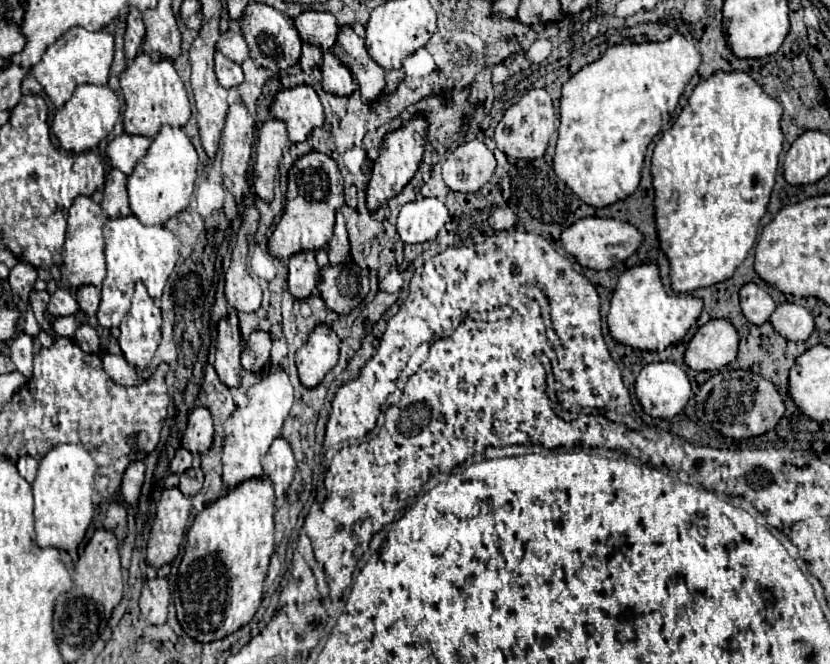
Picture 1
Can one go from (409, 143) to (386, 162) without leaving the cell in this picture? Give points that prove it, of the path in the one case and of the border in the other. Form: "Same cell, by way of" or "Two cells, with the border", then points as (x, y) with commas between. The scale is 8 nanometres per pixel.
Same cell, by way of (397, 162)

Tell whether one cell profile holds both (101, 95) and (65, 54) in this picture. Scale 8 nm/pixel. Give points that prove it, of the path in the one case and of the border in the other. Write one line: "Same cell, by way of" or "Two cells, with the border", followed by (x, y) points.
Two cells, with the border (54, 110), (62, 108), (72, 97), (74, 90), (82, 84), (107, 85)

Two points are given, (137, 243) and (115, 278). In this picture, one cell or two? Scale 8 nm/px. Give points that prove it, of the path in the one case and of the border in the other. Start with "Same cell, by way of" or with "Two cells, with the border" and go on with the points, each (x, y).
Same cell, by way of (127, 260)

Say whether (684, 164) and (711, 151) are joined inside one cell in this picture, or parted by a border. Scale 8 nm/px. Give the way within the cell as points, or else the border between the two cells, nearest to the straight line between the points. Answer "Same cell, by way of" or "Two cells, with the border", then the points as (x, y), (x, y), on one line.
Same cell, by way of (683, 161)

